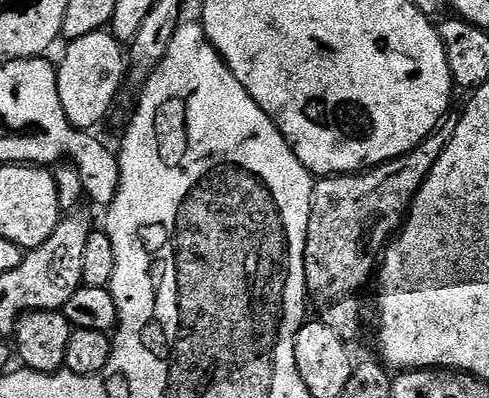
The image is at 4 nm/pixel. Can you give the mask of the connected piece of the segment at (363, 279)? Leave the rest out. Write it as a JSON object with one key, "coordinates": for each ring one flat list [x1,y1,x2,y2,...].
{"coordinates":[[446,117,440,127,434,130,432,136,423,140,410,154,384,162,382,166,375,166,359,174,336,174,325,176,313,188,313,203,311,204,311,220,307,224,307,240,305,241,305,288,308,297,317,305,320,321,325,322,345,340,353,341,361,334,361,302,357,293,365,285,372,283,375,271,391,241,400,231,405,216,409,212,409,205,413,197,419,192,423,180,431,172,435,160,447,148,447,144,455,136,458,119]]}

